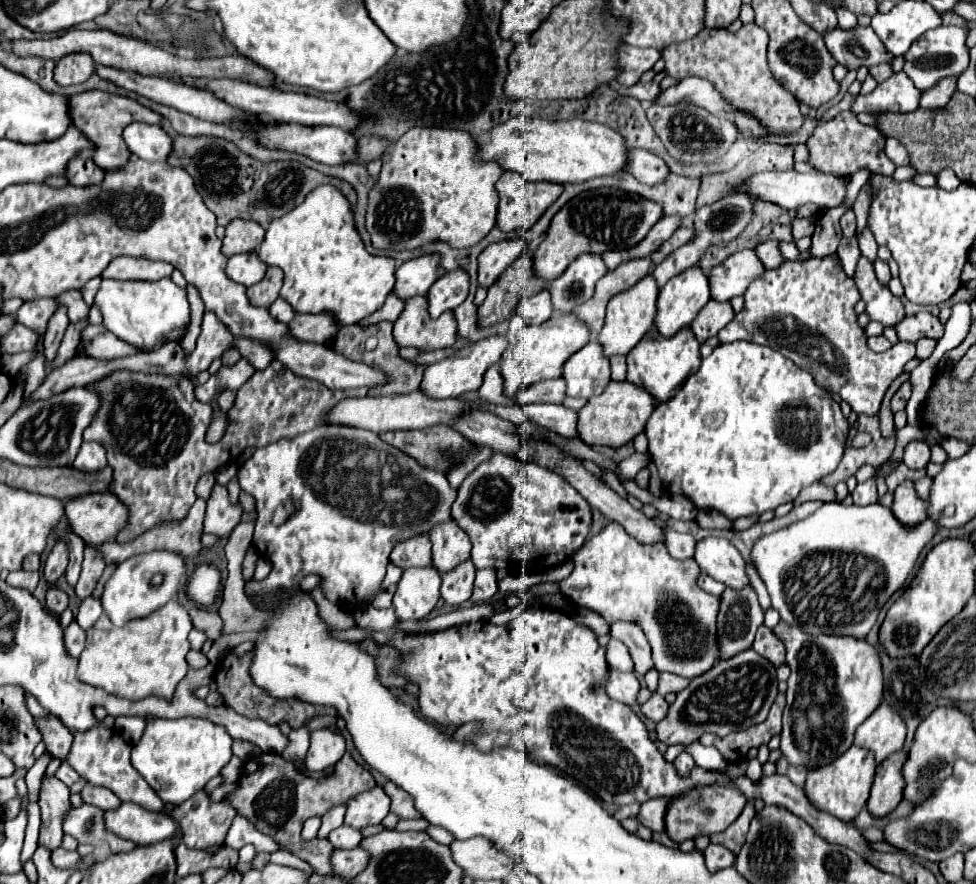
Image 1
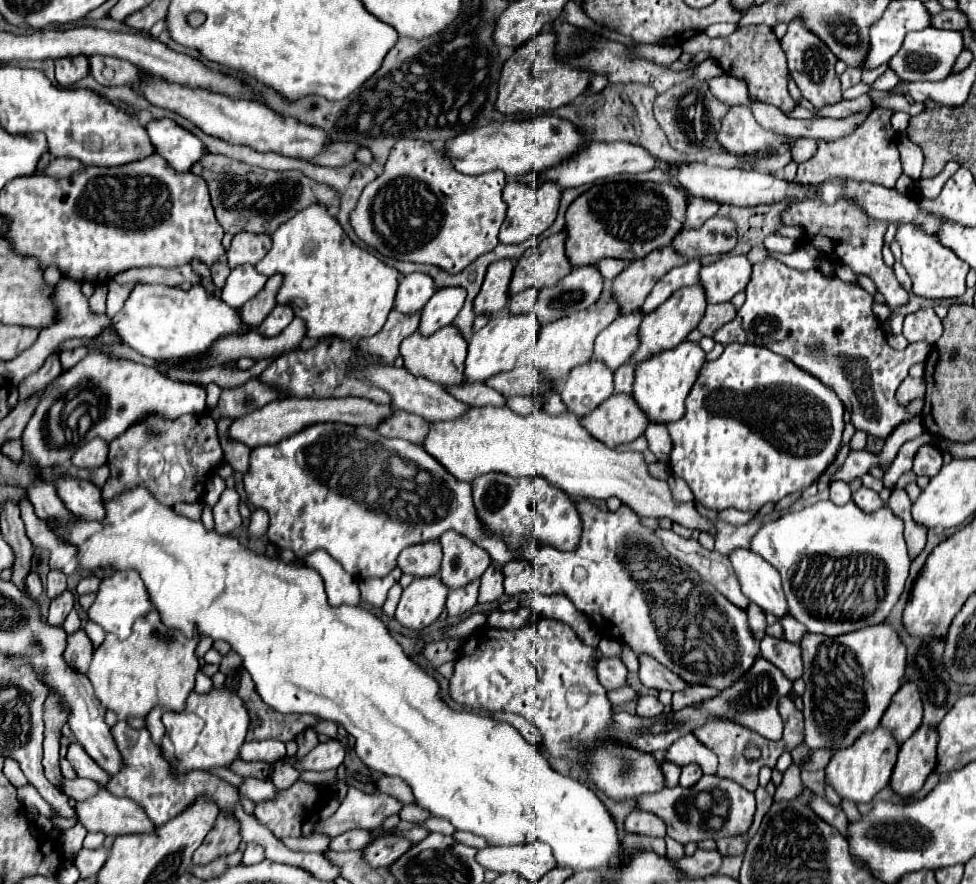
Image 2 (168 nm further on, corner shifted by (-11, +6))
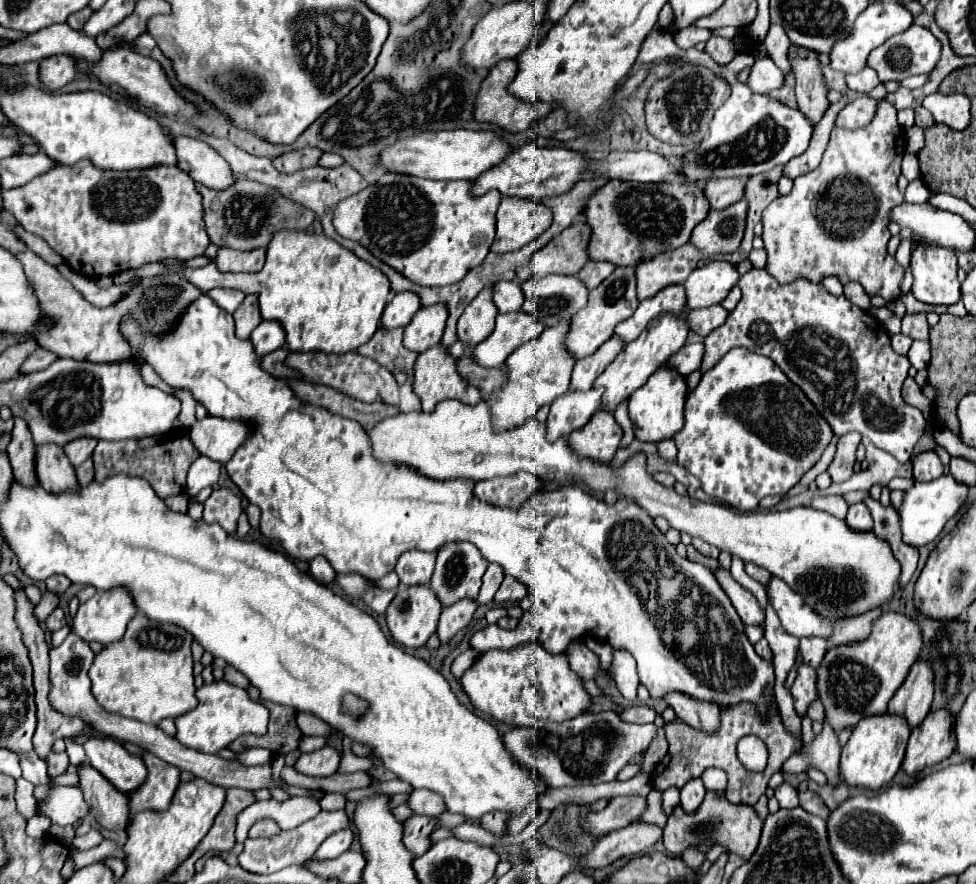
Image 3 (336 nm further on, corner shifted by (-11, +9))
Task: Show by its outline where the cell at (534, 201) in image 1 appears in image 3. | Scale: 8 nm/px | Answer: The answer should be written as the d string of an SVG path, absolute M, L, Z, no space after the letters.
M503 197L497 211L497 237L493 243L495 253L521 249L549 229L553 213L541 201Z

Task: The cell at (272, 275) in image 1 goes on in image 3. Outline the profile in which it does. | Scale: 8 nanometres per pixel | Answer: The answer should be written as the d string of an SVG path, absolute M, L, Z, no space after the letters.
M247 295L241 307L233 313L235 317L235 333L239 339L249 339L251 331L263 321L261 311L259 311L259 297L257 295Z

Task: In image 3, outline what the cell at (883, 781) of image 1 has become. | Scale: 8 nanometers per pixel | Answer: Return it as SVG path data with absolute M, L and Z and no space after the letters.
M947 709L931 711L921 725L911 731L901 769L915 777L925 767L937 765L955 751L953 713Z

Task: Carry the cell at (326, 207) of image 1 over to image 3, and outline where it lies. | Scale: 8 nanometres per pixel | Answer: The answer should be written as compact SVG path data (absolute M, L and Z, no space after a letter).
M277 231L267 247L267 263L257 273L223 273L215 263L199 269L183 269L183 277L203 293L213 287L259 293L263 319L275 319L287 333L291 351L347 353L367 343L379 329L391 283L383 271L359 259L337 241L297 231Z

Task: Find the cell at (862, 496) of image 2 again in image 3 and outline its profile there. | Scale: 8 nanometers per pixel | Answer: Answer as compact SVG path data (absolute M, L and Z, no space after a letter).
M857 501L849 507L845 521L847 521L847 525L851 525L851 529L873 529L871 511L867 509L867 505L863 501Z

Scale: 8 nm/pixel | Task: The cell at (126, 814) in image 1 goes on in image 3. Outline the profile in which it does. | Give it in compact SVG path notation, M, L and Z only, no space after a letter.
M55 787L45 801L39 801L39 815L51 819L57 825L73 825L89 815L89 807L79 787Z

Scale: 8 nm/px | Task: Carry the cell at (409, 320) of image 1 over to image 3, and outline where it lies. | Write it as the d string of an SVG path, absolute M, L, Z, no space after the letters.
M443 343L433 345L427 351L419 353L415 367L413 367L413 375L415 375L413 389L421 397L425 411L433 411L433 405L437 405L437 401L443 401L443 399L459 399L459 401L465 401L469 405L477 405L481 401L479 389L473 389L473 385L469 385L461 377L459 369L457 369L457 357L453 357Z

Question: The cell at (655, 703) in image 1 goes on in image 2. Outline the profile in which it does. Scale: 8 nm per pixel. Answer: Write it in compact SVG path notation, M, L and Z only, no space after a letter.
M641 696L637 700L637 716L641 718L653 718L663 712L663 704L655 696Z

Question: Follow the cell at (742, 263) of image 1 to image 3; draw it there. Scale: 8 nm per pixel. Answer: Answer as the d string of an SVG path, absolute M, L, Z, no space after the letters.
M709 261L703 267L697 267L685 281L687 307L697 309L721 303L737 281L739 271L729 261Z

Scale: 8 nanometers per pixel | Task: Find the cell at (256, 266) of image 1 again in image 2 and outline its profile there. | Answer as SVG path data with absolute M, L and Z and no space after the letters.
M251 264L237 266L235 270L231 270L231 274L221 290L221 300L237 310L247 300L251 300L265 282L267 282L267 278L261 276L259 272L255 272L255 268Z

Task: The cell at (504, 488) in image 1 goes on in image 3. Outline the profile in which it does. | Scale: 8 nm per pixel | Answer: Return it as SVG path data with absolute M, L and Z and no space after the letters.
M515 473L511 477L493 477L487 481L477 481L473 493L485 503L519 509L539 489L541 481L537 477L533 477L531 473Z

